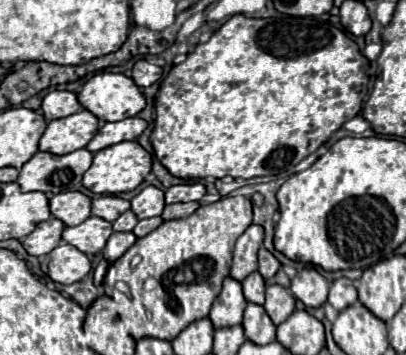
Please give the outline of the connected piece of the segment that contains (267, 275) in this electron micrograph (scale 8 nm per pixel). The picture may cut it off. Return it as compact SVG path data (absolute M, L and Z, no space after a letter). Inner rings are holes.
M264 247L258 253L258 263L260 263L258 271L260 271L260 275L264 279L272 279L276 275L276 271L280 269L280 261L268 249L264 249Z

